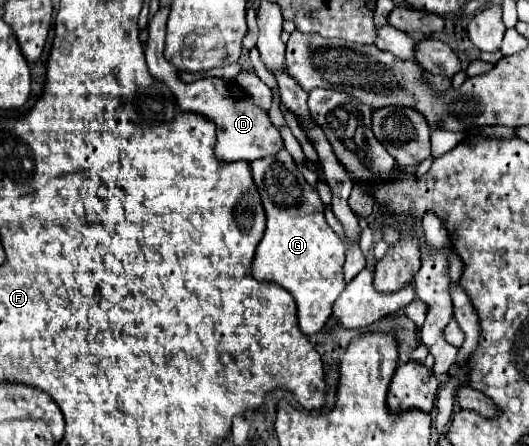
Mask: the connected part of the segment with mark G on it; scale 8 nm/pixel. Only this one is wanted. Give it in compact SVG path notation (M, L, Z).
M287 150L251 162L251 172L259 188L259 196L267 214L267 230L259 242L251 274L261 282L275 282L293 292L297 302L297 318L303 334L315 334L325 328L331 308L345 288L343 240L329 228L323 216L323 202L317 190L297 170Z

